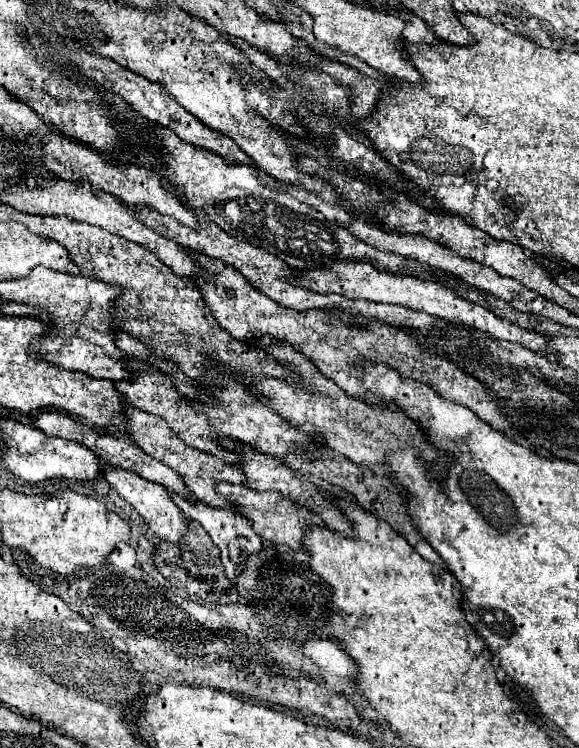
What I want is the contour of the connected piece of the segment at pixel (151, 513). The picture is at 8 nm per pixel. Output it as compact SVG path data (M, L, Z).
M106 467L104 473L106 473L108 483L112 483L114 489L144 517L144 520L150 525L150 529L152 529L153 533L156 533L156 536L165 541L170 541L170 543L176 543L186 535L188 519L180 511L180 507L170 499L166 487L162 487L158 483L152 483L152 481L144 481L142 477L136 477L136 473L128 473L124 469Z

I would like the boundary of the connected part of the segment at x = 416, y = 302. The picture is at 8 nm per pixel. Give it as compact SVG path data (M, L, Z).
M340 261L328 269L304 269L300 271L300 279L296 281L298 285L312 289L316 293L338 293L344 295L348 299L366 299L366 301L374 301L374 303L396 303L396 305L404 305L416 311L426 311L430 315L438 315L448 323L464 323L468 327L480 329L484 333L488 333L494 339L504 339L504 341L512 341L518 345L524 345L526 349L532 351L544 351L546 349L546 337L528 331L528 329L520 329L518 325L512 325L500 317L496 317L494 313L486 311L484 307L470 303L458 295L454 295L452 289L438 285L436 281L422 281L418 277L396 277L390 275L386 271L378 271L376 267L372 267L370 263L356 263L356 261Z

